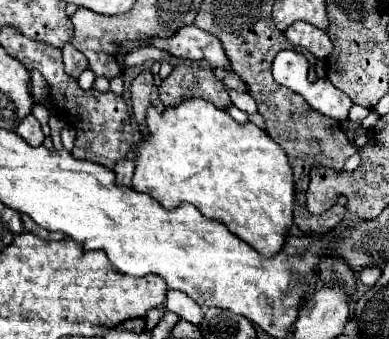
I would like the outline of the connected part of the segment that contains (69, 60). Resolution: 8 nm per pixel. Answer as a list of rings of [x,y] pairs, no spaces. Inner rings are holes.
[[[66,44],[62,48],[62,54],[64,54],[64,68],[66,68],[68,76],[78,78],[86,70],[86,66],[88,66],[84,54],[80,54],[72,44]]]

